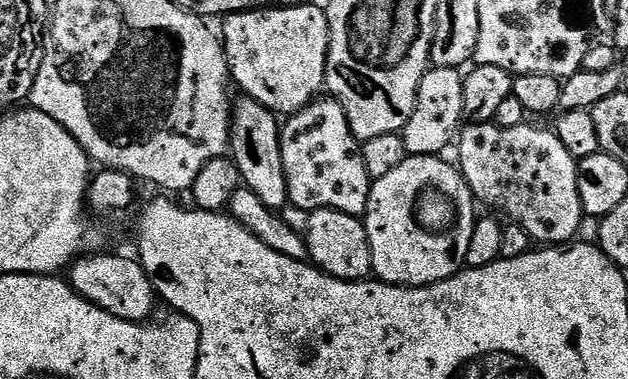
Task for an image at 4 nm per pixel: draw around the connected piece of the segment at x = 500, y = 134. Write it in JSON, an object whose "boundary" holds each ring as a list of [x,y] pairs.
{"boundary":[[[468,124],[458,135],[459,146],[458,169],[477,203],[501,210],[508,220],[526,228],[536,244],[568,244],[579,235],[585,213],[578,196],[578,160],[566,152],[555,129]]]}

